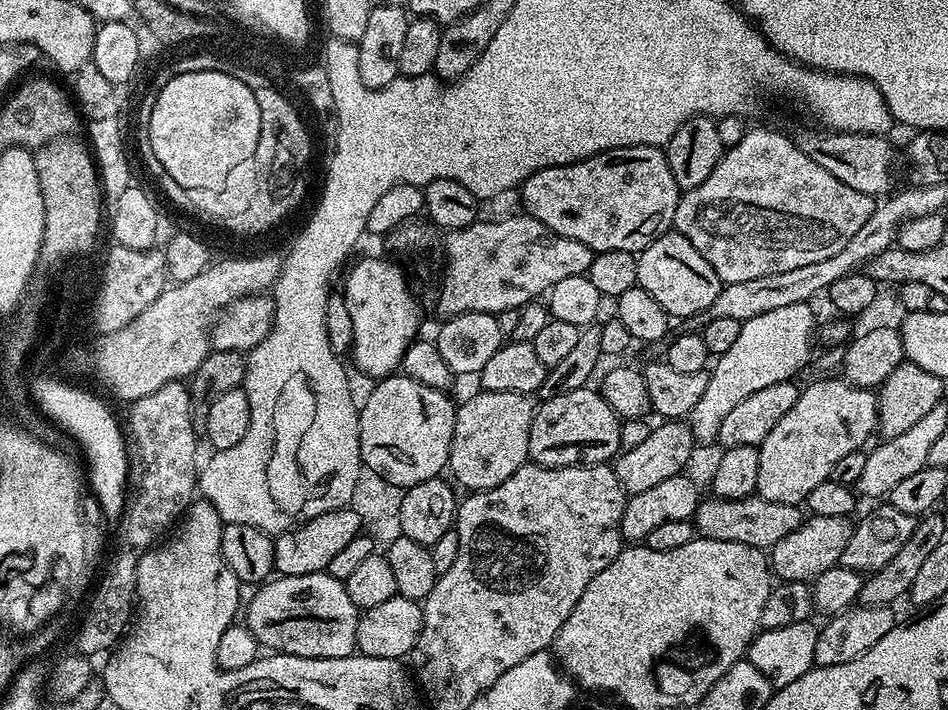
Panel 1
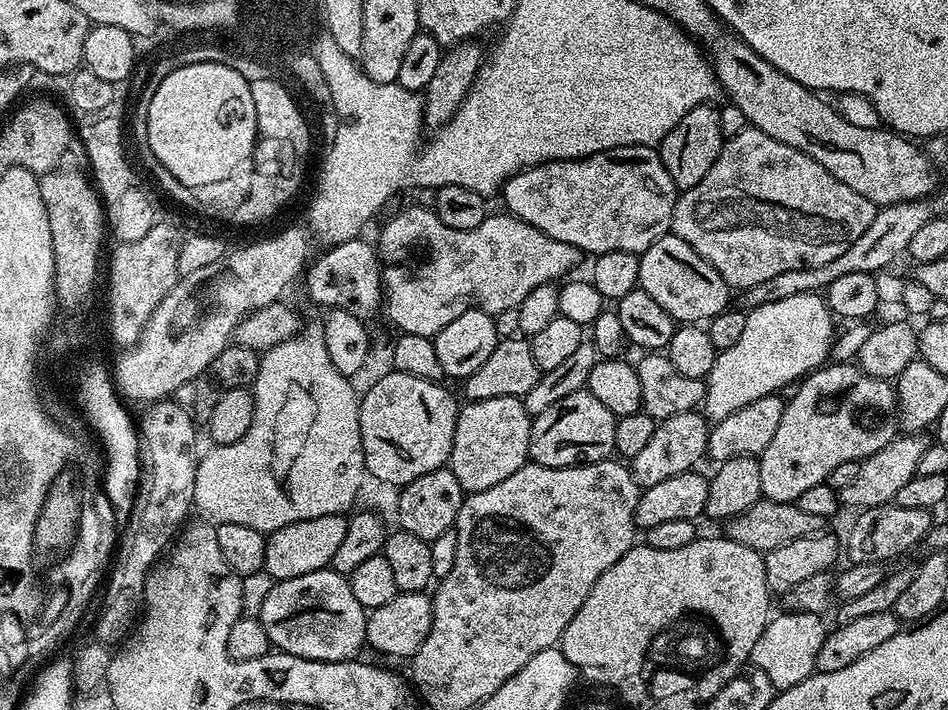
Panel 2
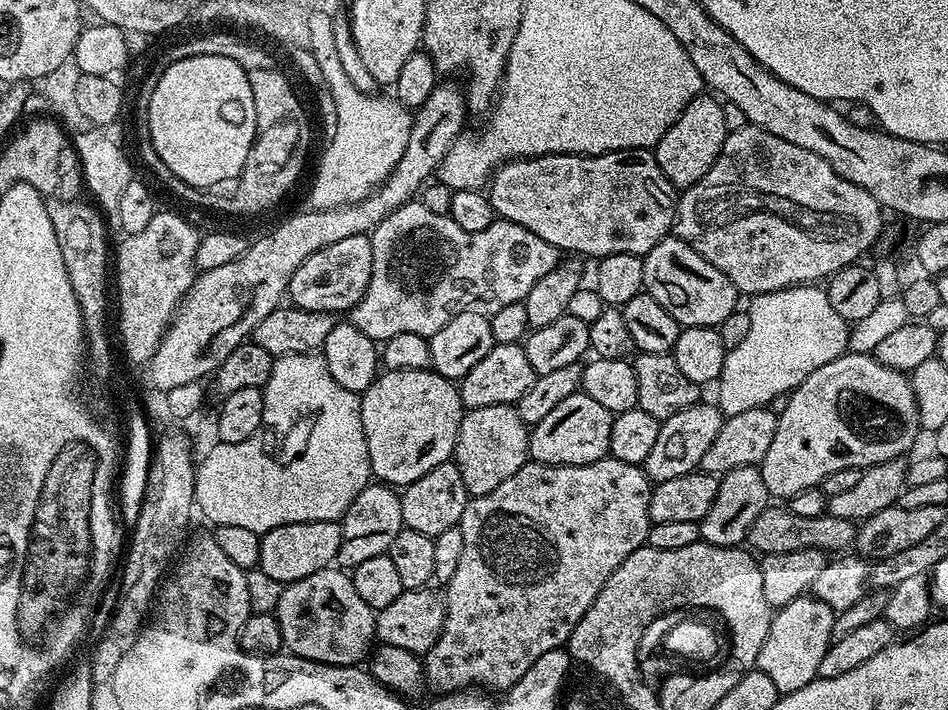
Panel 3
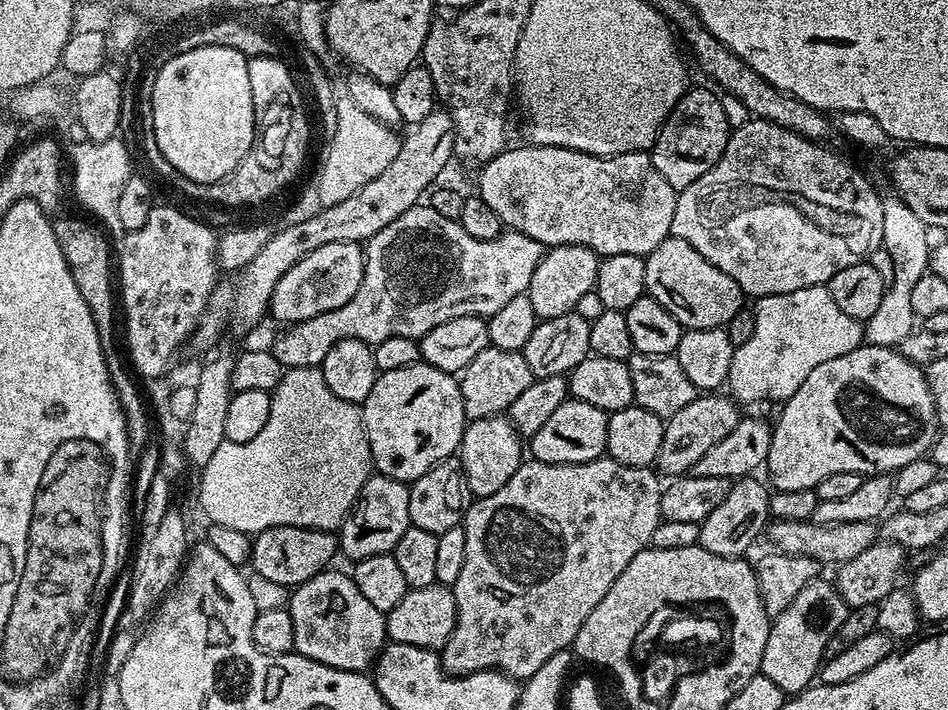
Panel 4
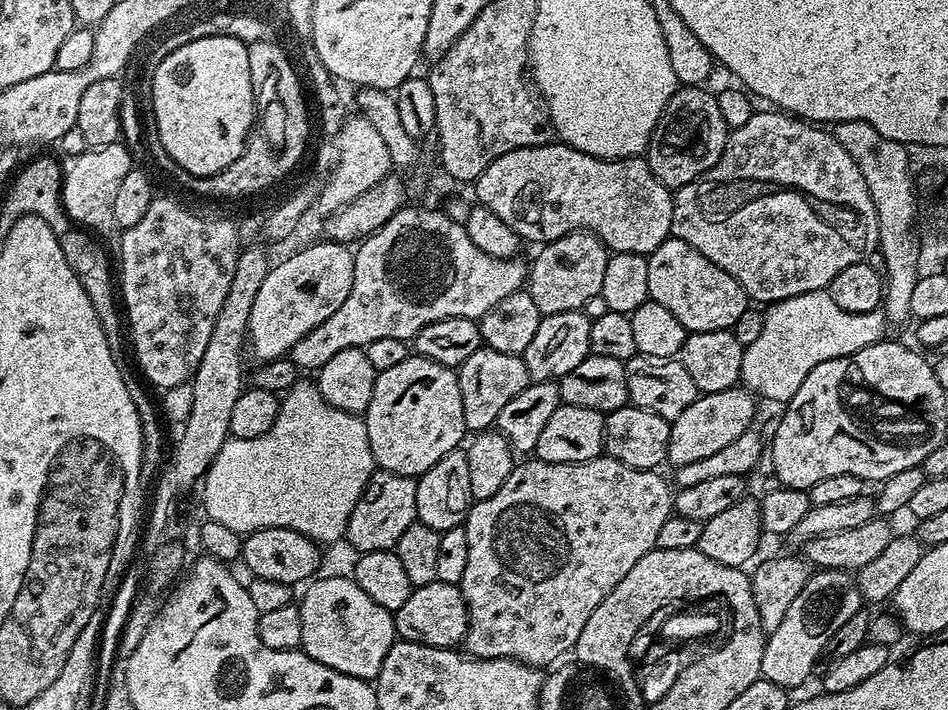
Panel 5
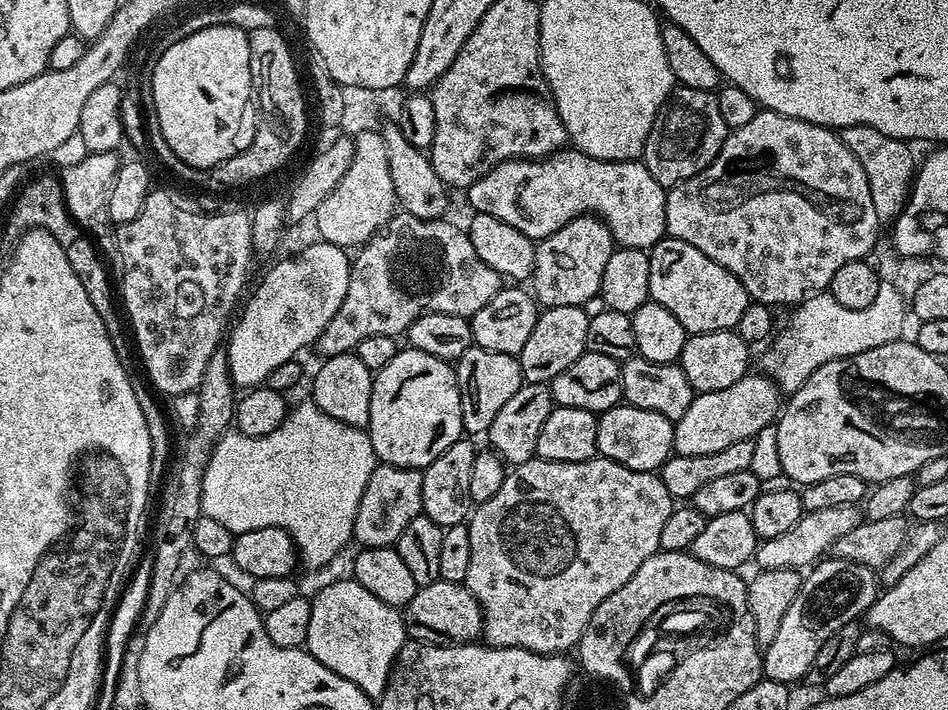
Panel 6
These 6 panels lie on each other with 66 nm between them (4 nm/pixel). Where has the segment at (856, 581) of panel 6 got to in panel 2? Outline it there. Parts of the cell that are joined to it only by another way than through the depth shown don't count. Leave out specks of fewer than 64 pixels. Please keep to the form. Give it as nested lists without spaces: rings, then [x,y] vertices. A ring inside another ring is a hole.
[[[781,611],[779,615],[773,615],[769,619],[766,630],[762,630],[762,638],[754,642],[751,663],[758,670],[762,670],[766,678],[770,678],[777,690],[783,690],[798,686],[798,682],[816,671],[818,650],[822,650],[826,627],[820,621],[821,617],[814,613]]]

